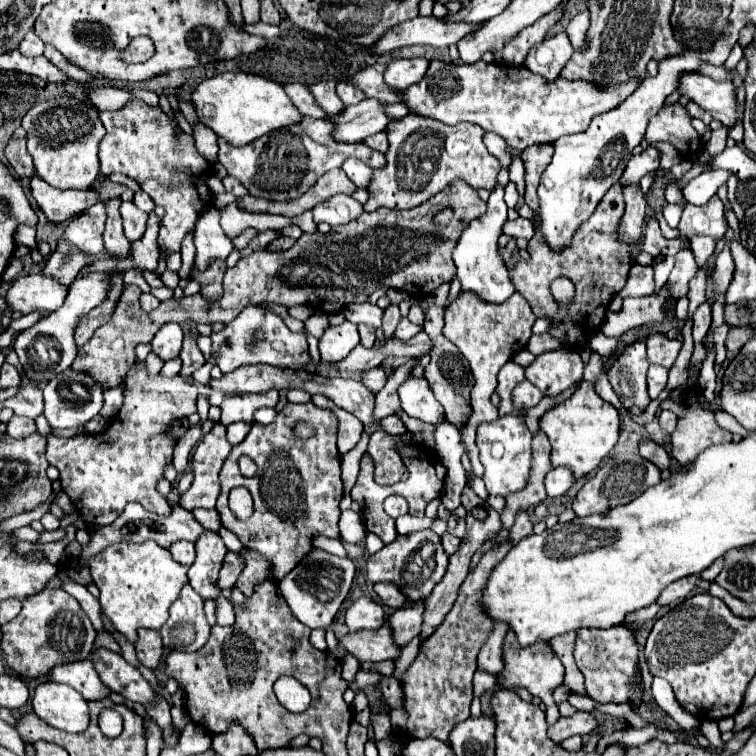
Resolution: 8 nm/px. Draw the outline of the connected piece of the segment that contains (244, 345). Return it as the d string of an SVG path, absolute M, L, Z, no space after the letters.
M248 305L234 321L230 321L220 333L212 333L212 357L216 363L228 361L236 365L256 365L268 363L280 369L306 371L310 359L308 343L304 333L292 333L280 315L268 311L262 305Z

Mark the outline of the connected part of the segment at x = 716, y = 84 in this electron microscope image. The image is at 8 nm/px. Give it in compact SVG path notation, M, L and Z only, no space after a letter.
M726 71L726 81L716 81L702 73L686 73L678 91L688 95L694 103L708 109L714 119L732 129L738 121L738 99L734 87L734 73Z

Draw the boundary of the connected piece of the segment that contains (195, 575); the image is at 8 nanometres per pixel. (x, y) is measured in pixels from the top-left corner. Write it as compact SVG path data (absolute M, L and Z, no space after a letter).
M206 529L196 541L196 561L188 571L190 585L202 599L214 601L220 595L216 581L218 581L220 565L224 563L224 555L226 555L226 547L220 535Z

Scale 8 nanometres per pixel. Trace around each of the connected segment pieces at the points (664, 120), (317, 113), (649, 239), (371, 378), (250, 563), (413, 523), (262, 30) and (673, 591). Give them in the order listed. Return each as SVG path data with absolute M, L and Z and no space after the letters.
M680 103L664 105L656 117L650 119L646 141L668 141L672 143L682 155L690 155L702 147L696 129L692 127L692 117L688 109Z
M290 83L290 85L284 85L284 89L286 89L286 93L288 93L290 99L292 99L292 103L298 107L298 111L300 111L302 115L306 115L306 117L316 117L316 119L328 117L328 115L324 113L324 109L322 109L322 107L316 103L316 99L312 97L312 93L310 93L310 89L308 89L306 83Z
M648 219L644 227L644 237L640 241L640 251L658 257L658 255L676 255L680 247L688 247L688 241L680 239L666 239L658 227L656 219Z
M382 367L368 369L368 371L362 373L362 383L368 385L368 389L372 393L378 393L384 387L384 383L386 383L386 371Z
M242 549L246 567L242 571L242 575L236 581L236 587L250 597L254 593L254 585L268 581L268 569L272 569L272 565L268 565L268 561L264 561L264 557L260 557L260 553L252 553L250 549Z
M409 513L395 520L397 535L407 535L430 528L434 520L428 517L418 518Z
M261 20L255 24L244 23L244 30L252 35L264 37L267 40L280 36L279 26L265 24Z
M690 575L686 579L680 579L680 581L668 585L664 589L664 593L660 593L660 597L656 599L656 603L660 607L664 607L664 605L670 605L674 601L682 601L682 599L690 597L694 593L694 589L696 589L696 581L700 581L700 577L698 575Z

